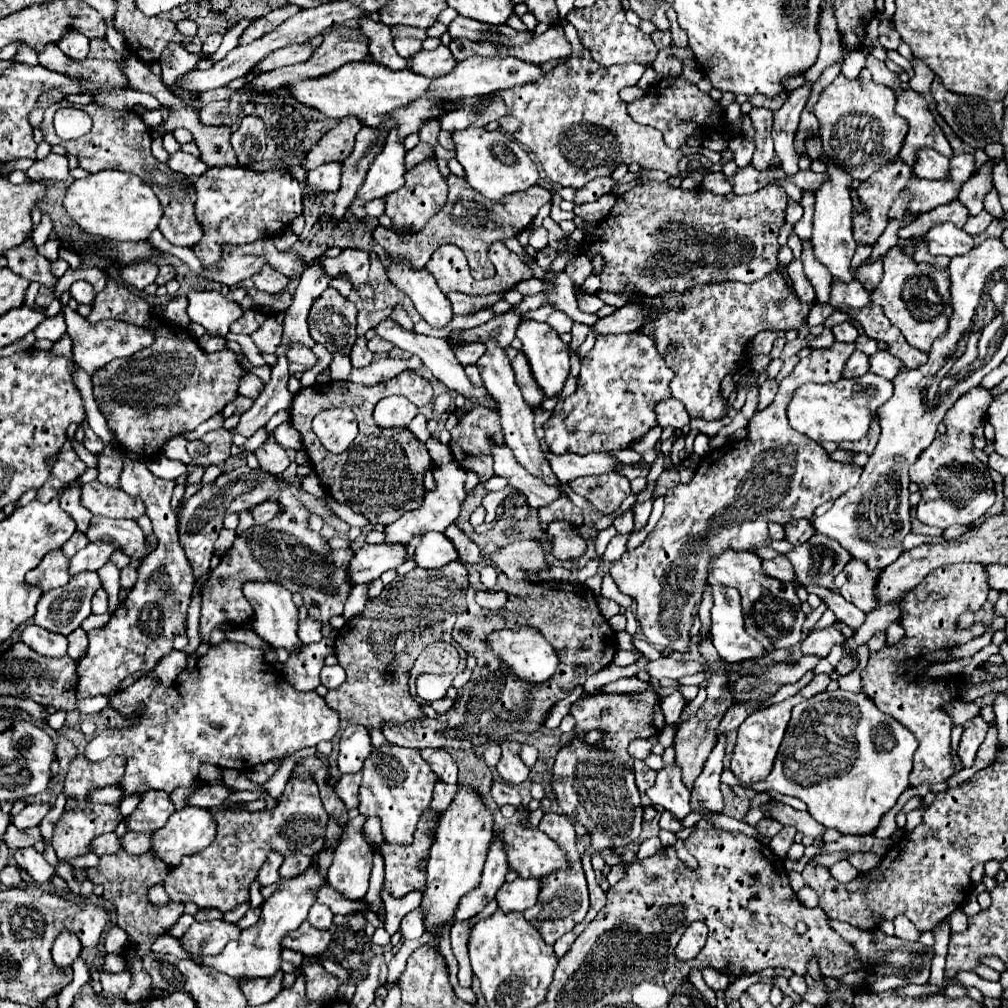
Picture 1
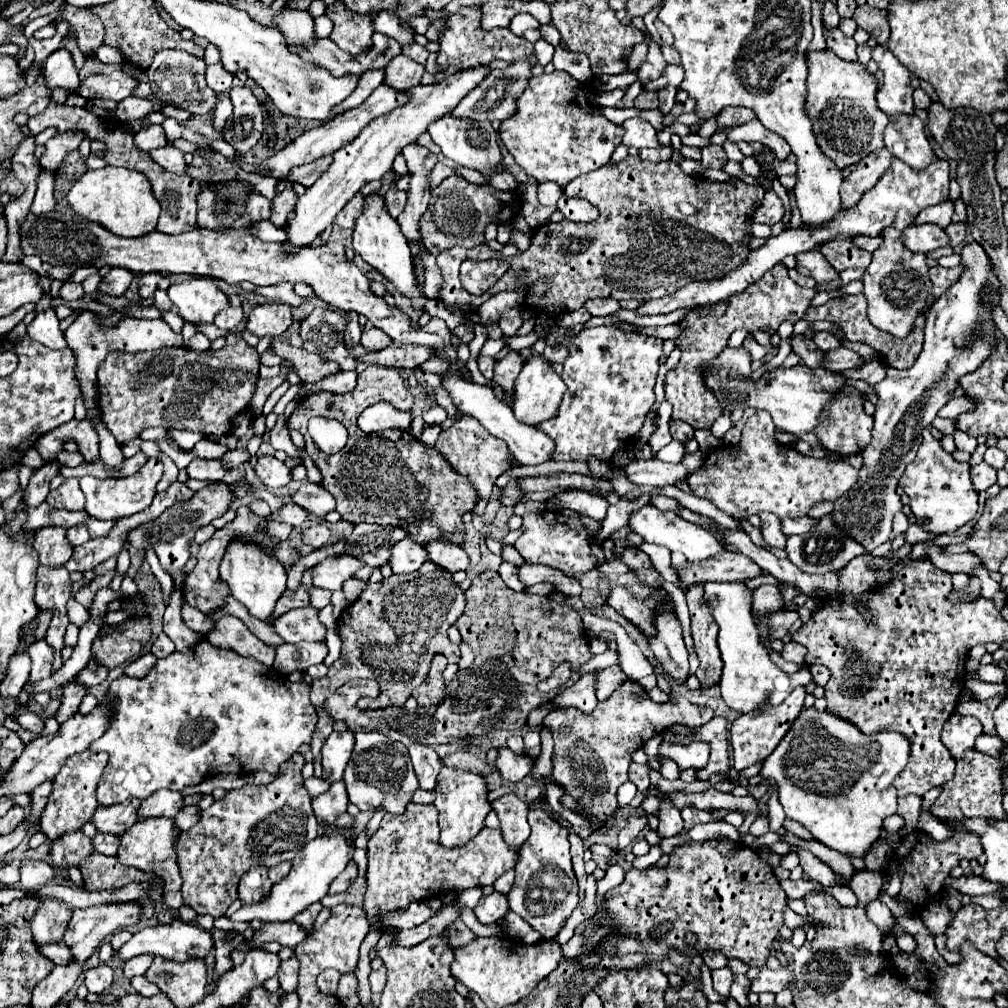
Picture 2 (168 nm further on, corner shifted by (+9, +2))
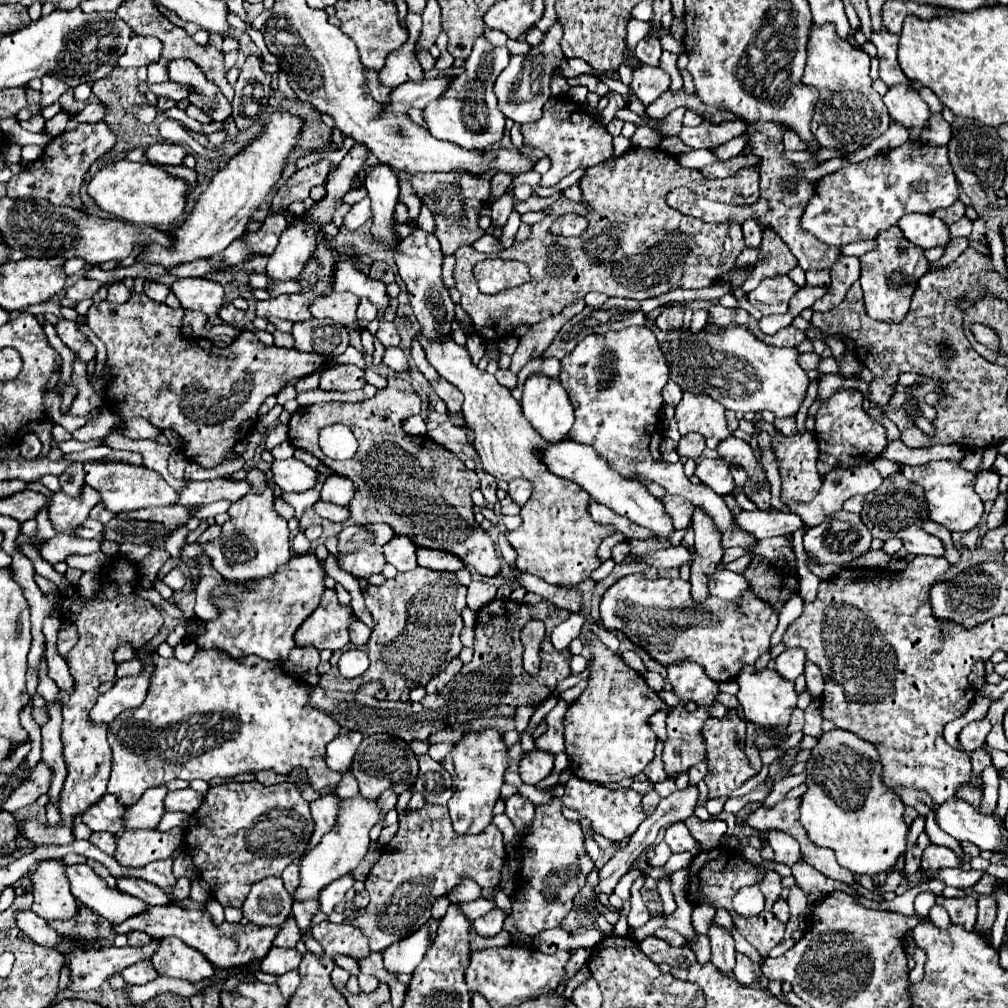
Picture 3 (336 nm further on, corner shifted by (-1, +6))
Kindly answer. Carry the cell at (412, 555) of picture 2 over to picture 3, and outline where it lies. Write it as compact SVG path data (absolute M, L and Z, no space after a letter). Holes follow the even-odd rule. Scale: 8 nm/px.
M398 535L384 547L386 561L392 563L398 571L412 571L418 567L416 551L418 545L408 535Z

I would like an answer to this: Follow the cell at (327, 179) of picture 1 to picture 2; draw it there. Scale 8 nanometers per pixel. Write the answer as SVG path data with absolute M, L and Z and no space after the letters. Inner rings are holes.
M284 189L280 195L276 195L274 197L274 201L272 201L272 223L276 225L276 227L286 227L286 219L288 219L288 213L296 207L296 193L294 193L294 189Z

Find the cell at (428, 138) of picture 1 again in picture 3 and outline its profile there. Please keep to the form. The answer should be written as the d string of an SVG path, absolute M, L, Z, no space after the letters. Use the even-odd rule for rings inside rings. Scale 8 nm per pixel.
M420 225L412 227L412 229L414 231L406 239L402 239L402 251L394 253L394 261L398 265L400 277L404 279L406 287L408 287L414 315L416 315L422 331L426 331L426 335L434 335L434 331L452 331L450 323L454 319L454 303L442 283L440 269L442 269L444 255L438 247L438 239L434 233L424 231Z

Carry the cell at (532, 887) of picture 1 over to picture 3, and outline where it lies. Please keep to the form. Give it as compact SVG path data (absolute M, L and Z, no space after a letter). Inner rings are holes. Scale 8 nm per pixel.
M494 907L490 913L478 917L476 921L472 921L472 925L474 925L474 929L476 929L480 935L492 937L492 935L496 935L496 933L502 931L504 921L506 921L506 913L504 913L500 907Z

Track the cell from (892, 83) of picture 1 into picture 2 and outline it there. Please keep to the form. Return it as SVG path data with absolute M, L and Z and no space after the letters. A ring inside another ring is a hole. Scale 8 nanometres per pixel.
M836 27L836 29L826 29L824 31L824 37L826 37L826 45L832 53L836 53L840 59L846 59L846 61L856 61L856 41L852 37L846 37L842 35L842 31Z

